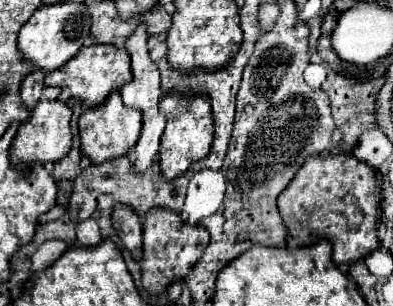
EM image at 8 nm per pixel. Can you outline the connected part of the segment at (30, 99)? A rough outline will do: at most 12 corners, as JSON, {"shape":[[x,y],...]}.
{"shape":[[29,73],[19,97],[27,109],[33,109],[43,93],[45,73]]}

